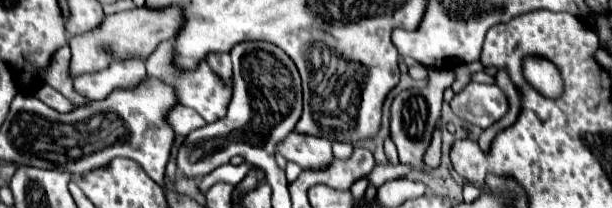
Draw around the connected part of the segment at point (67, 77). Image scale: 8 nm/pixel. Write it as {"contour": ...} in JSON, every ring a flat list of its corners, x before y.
{"contour":[[63,45,53,55,49,69,41,75,41,83,51,83,51,87,55,87,59,93,63,93,75,105,89,103,87,97,79,95,73,89,73,79,71,79,71,73,69,73,69,61,71,61,71,49,69,49,69,45]]}

